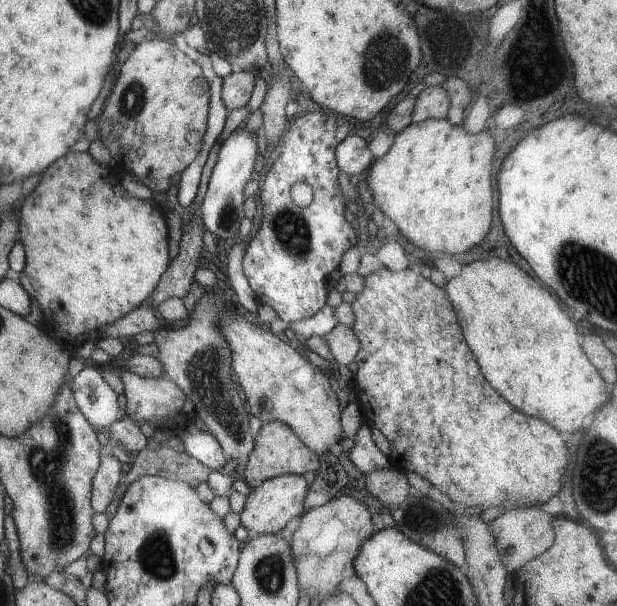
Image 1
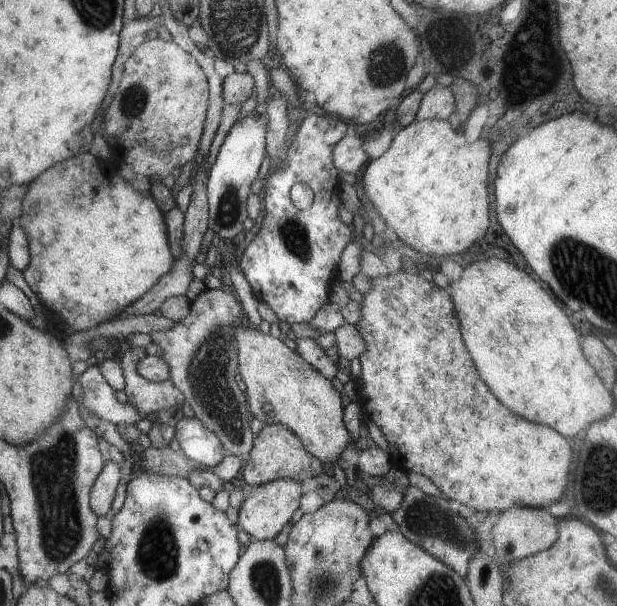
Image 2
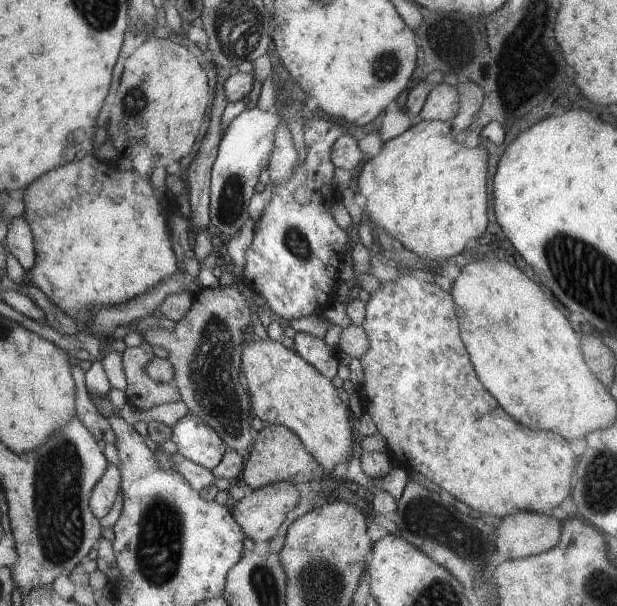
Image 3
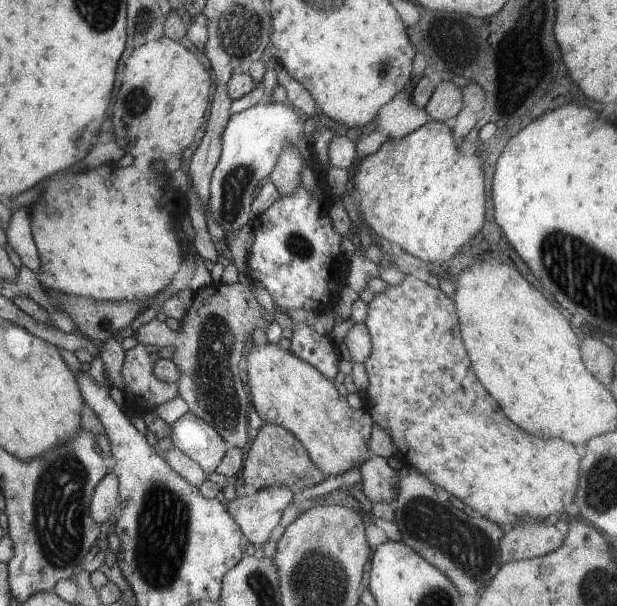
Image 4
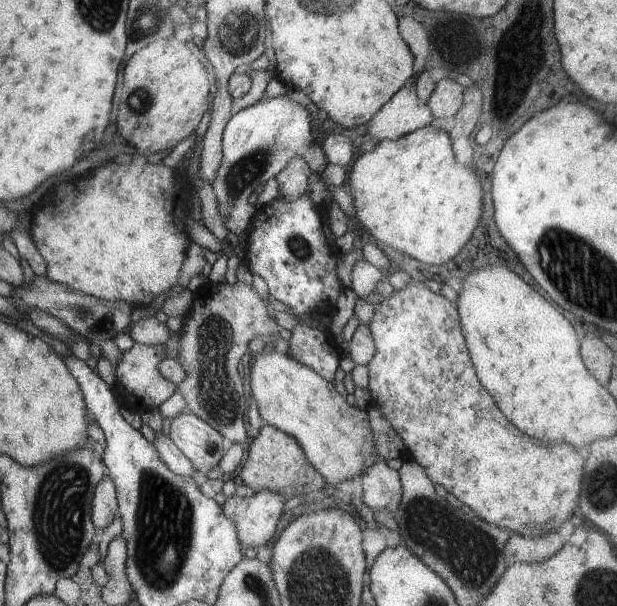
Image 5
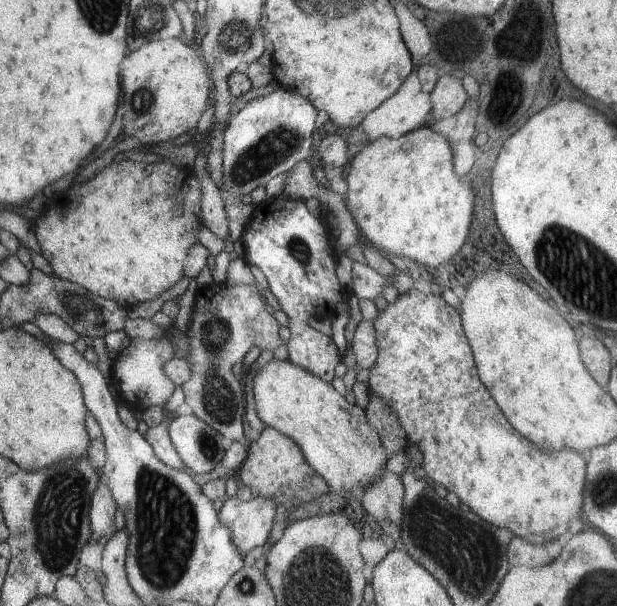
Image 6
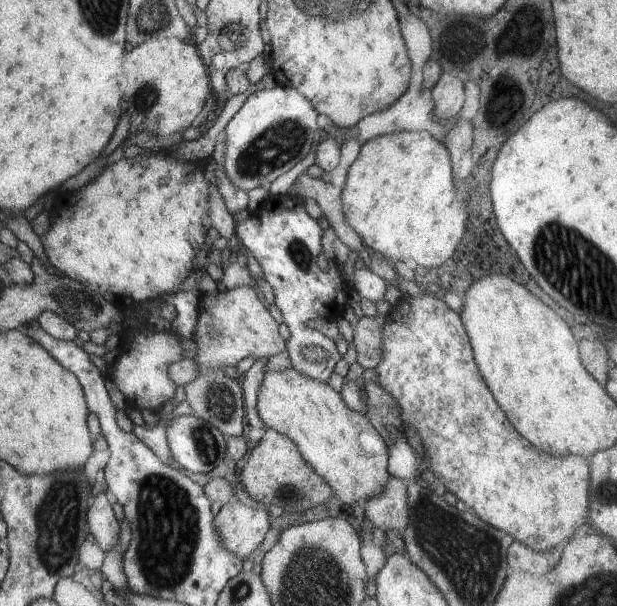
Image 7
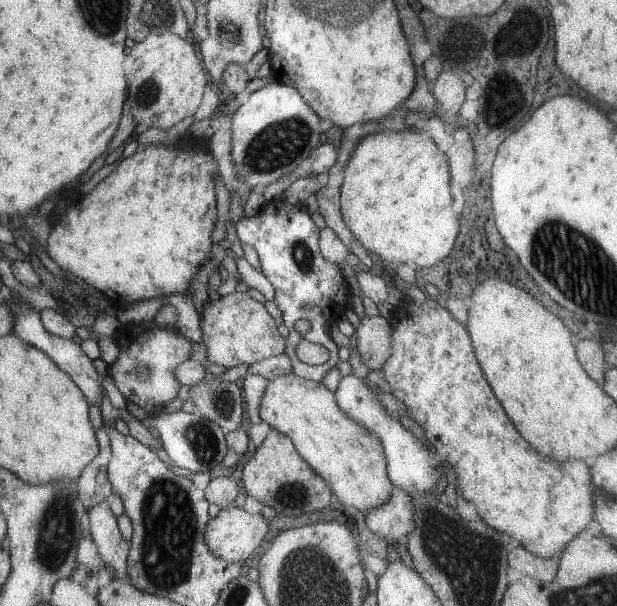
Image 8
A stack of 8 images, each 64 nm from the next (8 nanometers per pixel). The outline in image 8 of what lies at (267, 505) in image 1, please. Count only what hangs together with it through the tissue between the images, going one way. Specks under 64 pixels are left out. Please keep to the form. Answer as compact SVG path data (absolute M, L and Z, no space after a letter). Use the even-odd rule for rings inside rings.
M232 502L225 509L220 509L216 517L207 522L205 541L216 557L226 562L246 564L246 559L252 556L252 552L258 546L264 544L271 531L271 521L259 513L250 514Z

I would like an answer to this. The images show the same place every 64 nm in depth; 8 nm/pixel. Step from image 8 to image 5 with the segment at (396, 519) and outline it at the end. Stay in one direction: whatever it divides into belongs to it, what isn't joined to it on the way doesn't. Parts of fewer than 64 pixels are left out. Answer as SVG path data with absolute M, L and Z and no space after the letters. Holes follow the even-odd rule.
M382 459L364 471L362 480L364 504L374 512L395 514L403 493L398 471L391 469L387 461Z

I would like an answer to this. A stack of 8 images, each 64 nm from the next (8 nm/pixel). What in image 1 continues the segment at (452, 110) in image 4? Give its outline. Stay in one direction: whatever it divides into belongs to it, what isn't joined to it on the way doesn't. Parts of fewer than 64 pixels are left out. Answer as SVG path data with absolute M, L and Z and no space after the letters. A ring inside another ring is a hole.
M440 85L426 87L417 95L413 108L414 123L426 119L447 119L449 116L450 96Z

